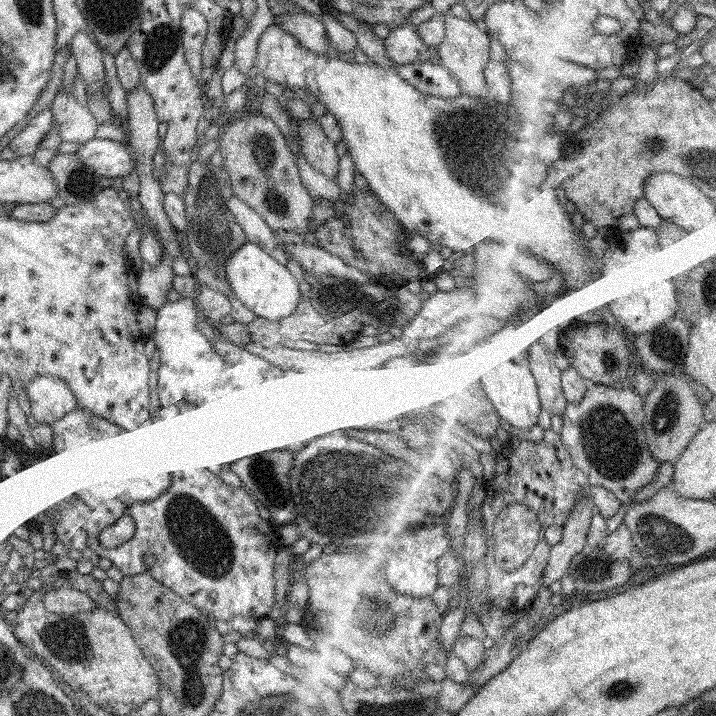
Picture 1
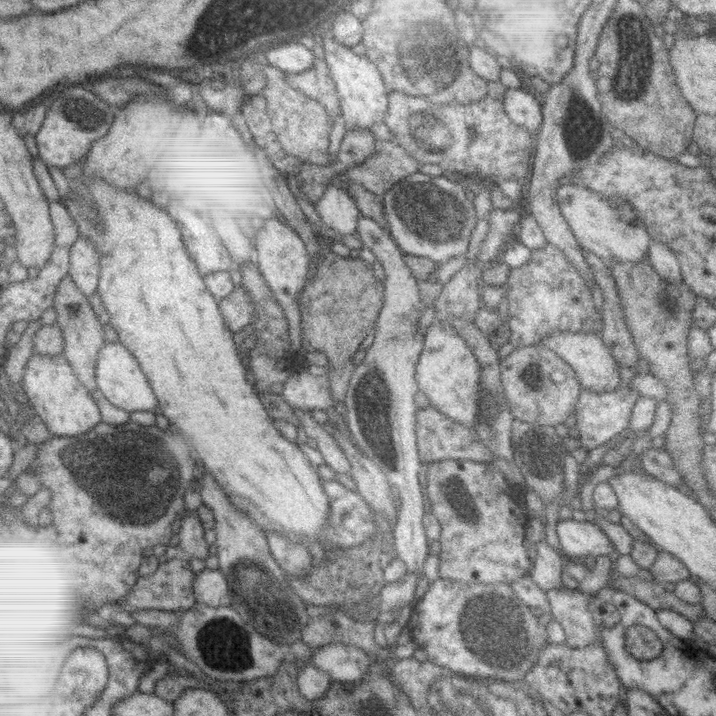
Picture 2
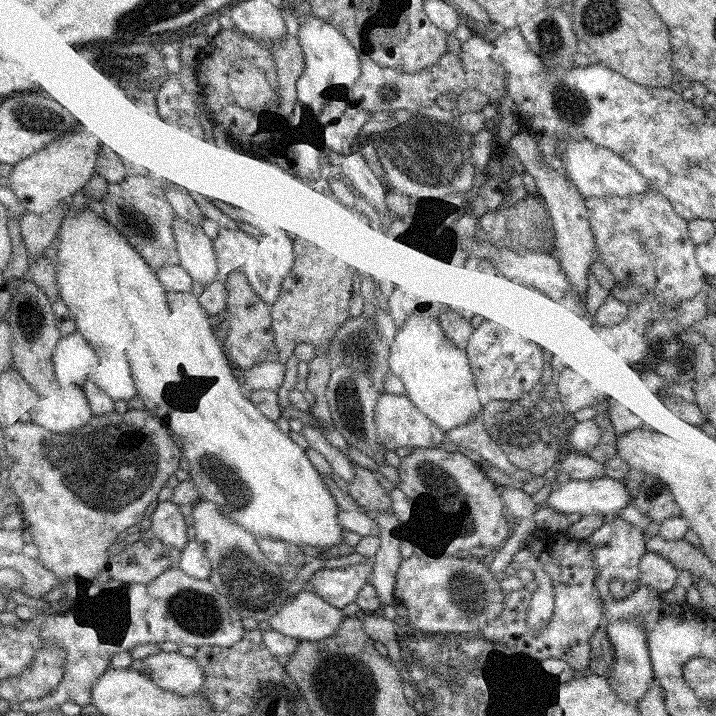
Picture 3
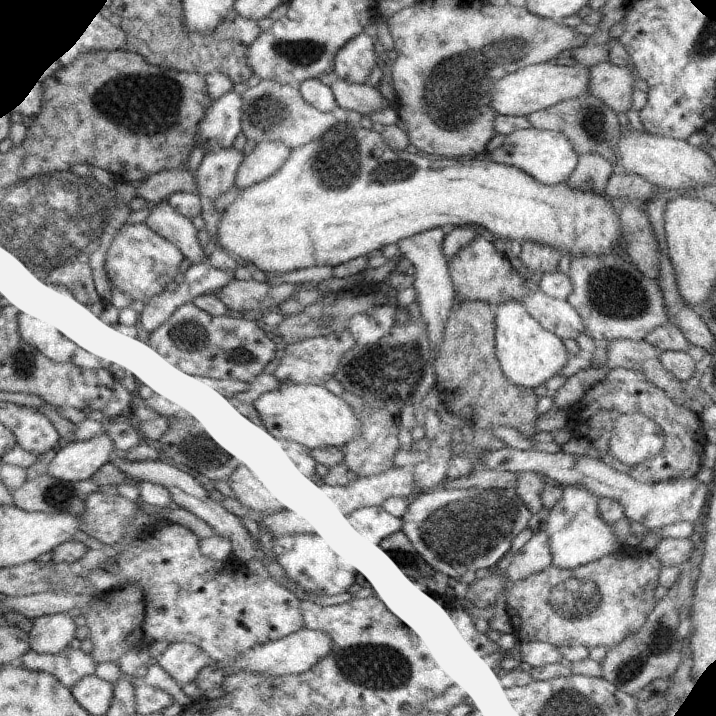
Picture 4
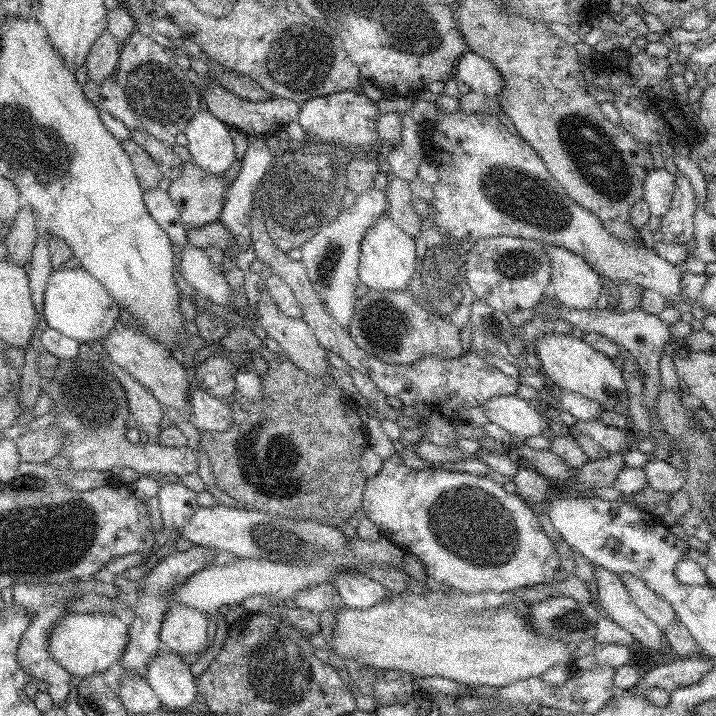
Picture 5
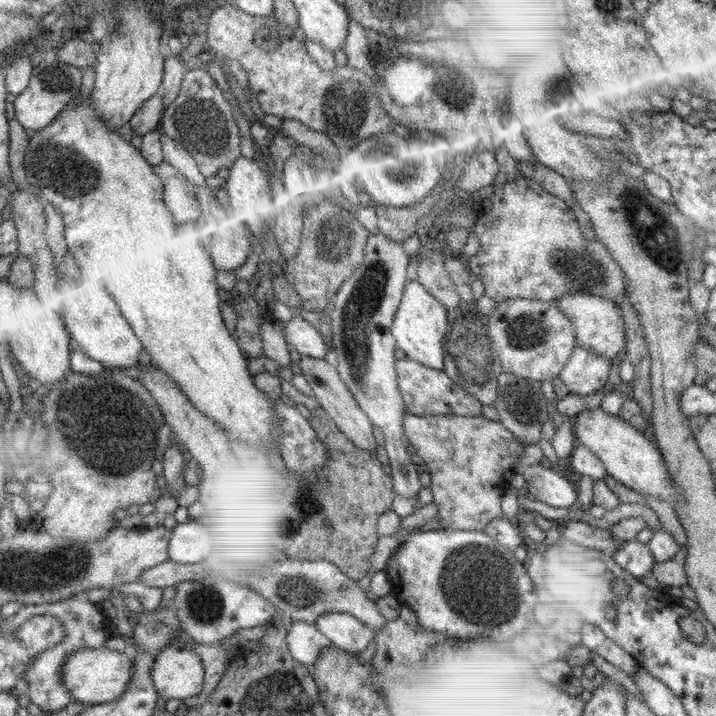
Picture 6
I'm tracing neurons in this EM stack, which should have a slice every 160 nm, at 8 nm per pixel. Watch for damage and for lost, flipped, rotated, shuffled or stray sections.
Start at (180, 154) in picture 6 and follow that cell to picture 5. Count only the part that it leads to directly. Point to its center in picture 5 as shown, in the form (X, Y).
(112, 99)

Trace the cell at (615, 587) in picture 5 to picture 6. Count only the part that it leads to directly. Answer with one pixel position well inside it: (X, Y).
(638, 715)

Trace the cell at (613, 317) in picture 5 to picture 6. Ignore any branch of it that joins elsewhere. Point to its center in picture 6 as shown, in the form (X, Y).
(693, 400)

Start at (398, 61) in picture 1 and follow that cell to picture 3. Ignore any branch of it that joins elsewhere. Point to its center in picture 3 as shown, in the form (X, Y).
(339, 586)

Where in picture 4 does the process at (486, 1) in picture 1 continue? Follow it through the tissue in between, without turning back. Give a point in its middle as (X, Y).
(148, 0)

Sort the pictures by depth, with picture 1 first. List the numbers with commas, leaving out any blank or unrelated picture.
1, 4, 3, 2, 6, 5

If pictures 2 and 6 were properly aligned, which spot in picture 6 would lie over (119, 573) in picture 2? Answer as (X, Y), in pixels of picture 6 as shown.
(100, 536)

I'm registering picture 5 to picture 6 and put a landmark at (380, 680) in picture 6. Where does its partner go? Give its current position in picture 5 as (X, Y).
(383, 626)

